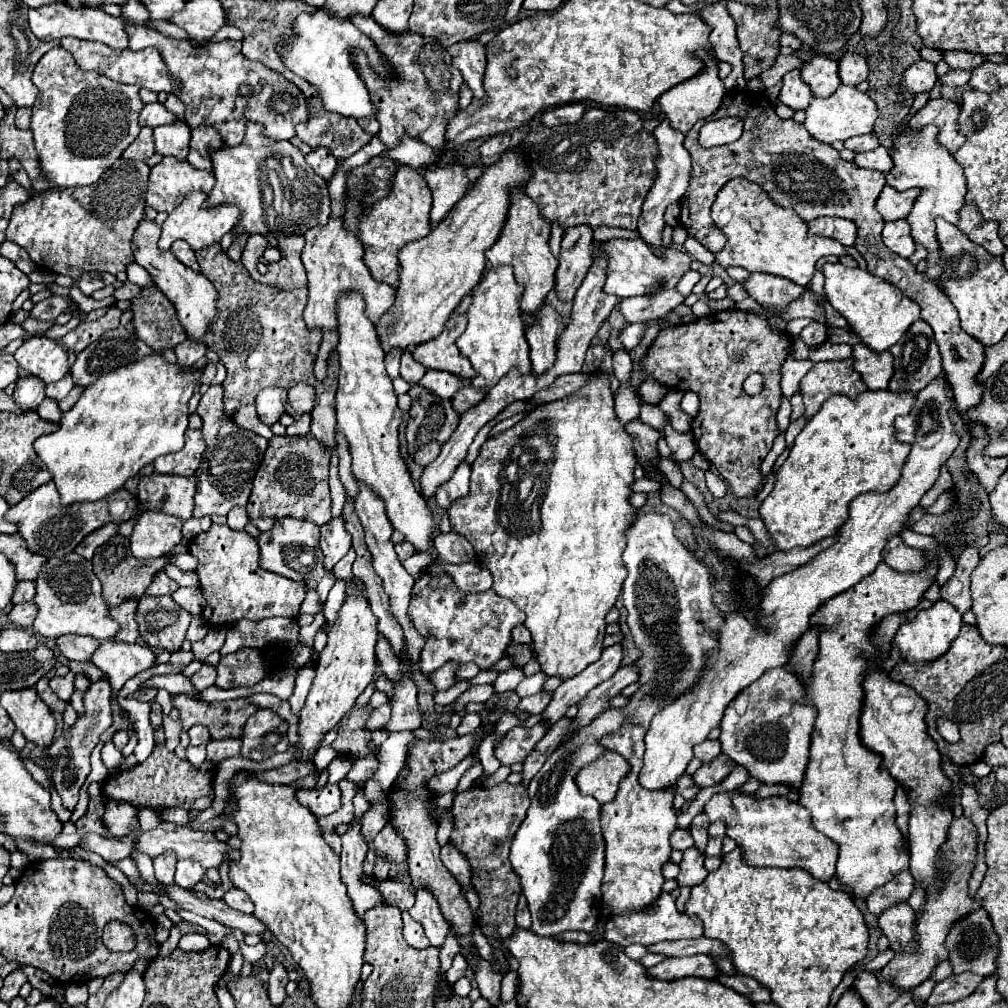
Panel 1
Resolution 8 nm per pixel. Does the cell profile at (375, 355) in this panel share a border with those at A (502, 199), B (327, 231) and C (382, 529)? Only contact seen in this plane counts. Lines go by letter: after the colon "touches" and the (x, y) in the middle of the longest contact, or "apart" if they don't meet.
A: touches (377, 339)
B: touches (362, 299)
C: touches (381, 500)

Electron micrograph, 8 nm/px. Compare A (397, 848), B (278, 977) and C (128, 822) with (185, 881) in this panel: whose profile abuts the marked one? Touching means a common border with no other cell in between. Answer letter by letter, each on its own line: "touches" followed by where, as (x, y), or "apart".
A: apart
B: apart
C: apart

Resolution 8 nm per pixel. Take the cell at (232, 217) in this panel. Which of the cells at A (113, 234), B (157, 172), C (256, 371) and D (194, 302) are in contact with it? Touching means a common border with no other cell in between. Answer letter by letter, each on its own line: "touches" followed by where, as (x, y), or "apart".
A: apart
B: touches (186, 195)
C: touches (206, 246)
D: touches (159, 239)

